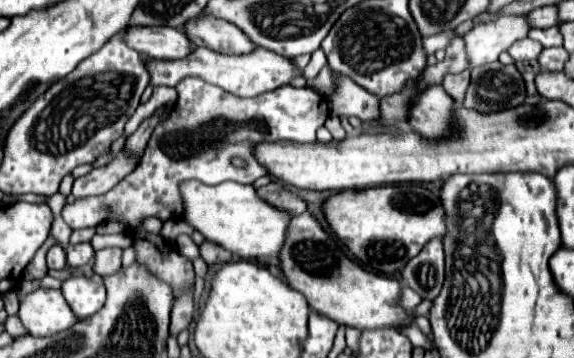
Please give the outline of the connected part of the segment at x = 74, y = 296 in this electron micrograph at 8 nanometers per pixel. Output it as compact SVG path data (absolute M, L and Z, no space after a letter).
M71 276L61 286L63 296L79 320L89 318L105 304L105 286L87 276Z

